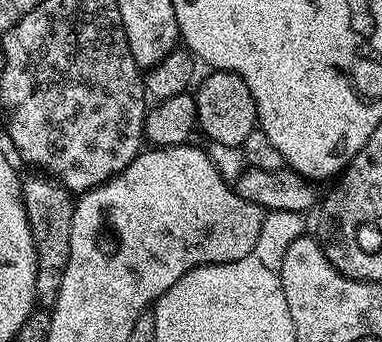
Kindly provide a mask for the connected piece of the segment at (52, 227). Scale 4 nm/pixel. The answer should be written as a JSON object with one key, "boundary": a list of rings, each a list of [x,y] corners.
{"boundary":[[[34,172],[31,174],[32,174],[32,176],[30,176],[30,177],[26,176],[21,181],[21,192],[23,194],[24,206],[26,208],[27,221],[30,222],[31,237],[34,238],[35,256],[36,256],[36,276],[35,276],[36,299],[37,299],[37,303],[43,309],[50,310],[53,307],[53,305],[56,304],[58,290],[61,289],[62,275],[65,273],[66,263],[69,261],[71,227],[73,225],[73,210],[75,208],[75,205],[74,205],[73,197],[71,196],[71,193],[68,191],[68,189],[62,187],[59,183],[57,183],[55,180],[53,180],[52,177],[50,177],[46,174],[38,173],[38,172]]]}

